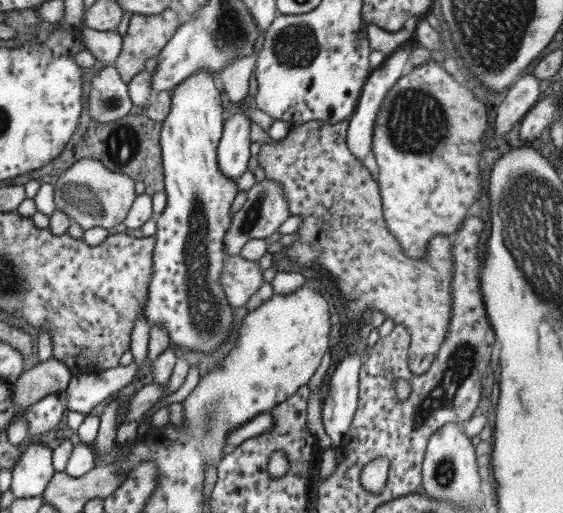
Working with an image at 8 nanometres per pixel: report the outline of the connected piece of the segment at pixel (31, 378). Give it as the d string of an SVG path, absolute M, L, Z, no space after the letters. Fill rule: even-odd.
M50 357L46 362L26 368L11 389L18 407L30 407L53 392L63 392L73 374L64 362Z

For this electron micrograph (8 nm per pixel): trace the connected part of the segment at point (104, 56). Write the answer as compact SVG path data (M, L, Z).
M82 28L83 45L102 64L113 65L117 56L121 53L123 37L118 31L110 30L100 32L91 28Z

